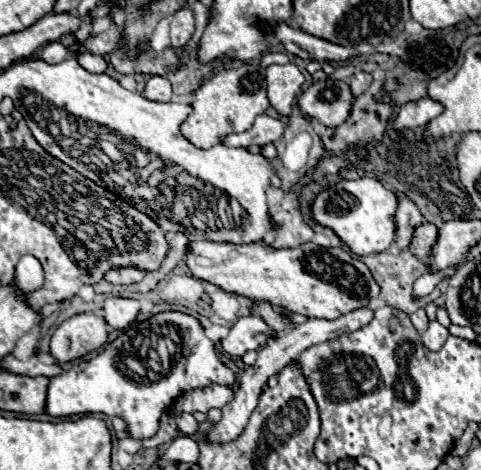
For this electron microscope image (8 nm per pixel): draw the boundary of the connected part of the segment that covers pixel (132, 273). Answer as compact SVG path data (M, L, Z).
M120 266L120 268L108 270L104 274L104 280L112 282L112 284L134 284L134 282L140 282L142 276L144 276L144 272L134 266Z

